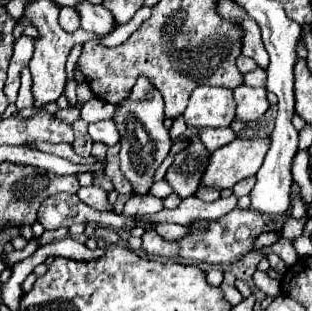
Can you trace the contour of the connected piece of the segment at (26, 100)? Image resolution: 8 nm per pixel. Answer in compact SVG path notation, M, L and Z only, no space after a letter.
M24 67L20 75L22 75L22 85L20 85L20 93L16 99L16 107L24 109L32 105L32 76L29 67Z

